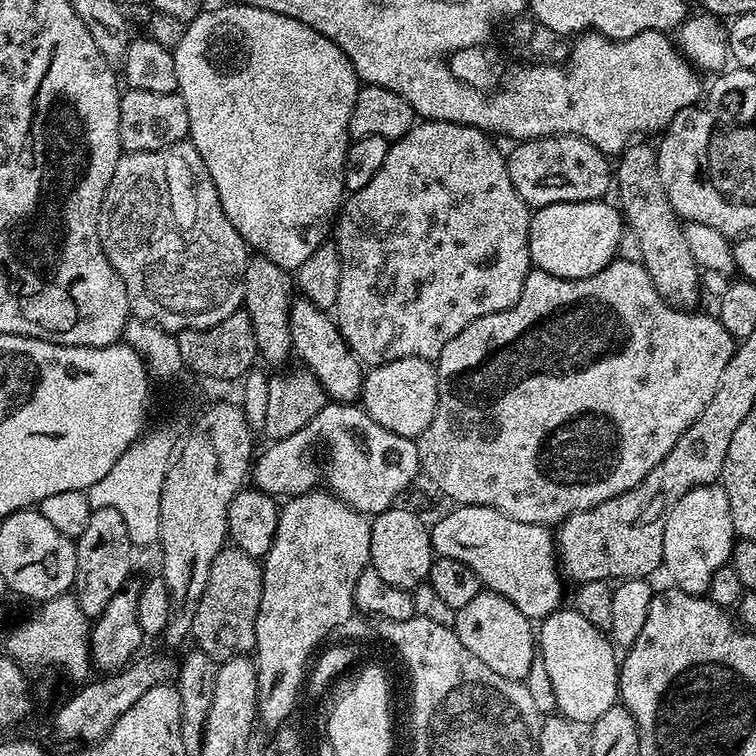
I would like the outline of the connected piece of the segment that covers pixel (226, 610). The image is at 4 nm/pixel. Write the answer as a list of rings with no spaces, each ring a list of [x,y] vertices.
[[[225,546],[210,566],[206,590],[202,590],[202,598],[196,607],[191,635],[191,639],[196,640],[195,647],[210,654],[210,658],[217,662],[249,655],[256,646],[254,626],[263,589],[264,570],[261,561],[241,548]]]

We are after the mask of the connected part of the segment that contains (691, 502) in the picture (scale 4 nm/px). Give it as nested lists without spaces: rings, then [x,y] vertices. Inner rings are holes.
[[[723,483],[698,486],[690,490],[690,494],[682,494],[682,498],[678,498],[676,505],[668,511],[666,534],[662,534],[663,571],[665,573],[668,571],[668,576],[672,579],[669,581],[675,587],[695,596],[703,596],[707,593],[714,574],[718,574],[718,570],[725,568],[731,561],[732,548],[737,539],[734,518],[730,514],[730,498],[726,494]]]

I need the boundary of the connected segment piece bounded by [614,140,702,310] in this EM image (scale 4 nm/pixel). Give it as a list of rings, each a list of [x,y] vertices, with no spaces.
[[[638,140],[629,144],[619,155],[614,186],[618,190],[618,206],[625,225],[638,239],[640,262],[650,274],[655,289],[668,304],[688,310],[696,306],[694,304],[702,294],[702,276],[686,243],[683,223],[670,205],[658,169],[658,156],[657,149],[648,142]]]

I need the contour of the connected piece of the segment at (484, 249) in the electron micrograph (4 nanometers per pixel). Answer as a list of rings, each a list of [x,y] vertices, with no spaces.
[[[424,120],[413,124],[412,129],[400,140],[391,141],[388,145],[386,162],[362,190],[351,193],[343,201],[334,225],[334,243],[342,262],[342,279],[338,282],[338,302],[334,309],[334,319],[342,338],[348,343],[348,349],[356,355],[356,359],[364,366],[375,366],[394,362],[398,358],[422,358],[433,362],[439,360],[442,346],[450,342],[470,322],[482,318],[486,314],[494,314],[514,306],[522,294],[522,286],[526,282],[533,267],[532,255],[528,253],[528,227],[532,221],[530,206],[514,190],[514,182],[510,182],[508,162],[505,153],[496,149],[493,137],[479,128],[471,128],[465,124],[455,124],[445,120]]]

